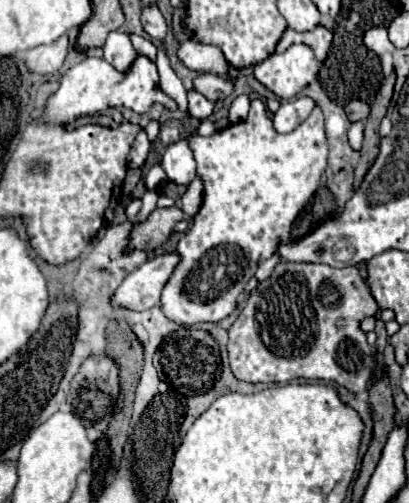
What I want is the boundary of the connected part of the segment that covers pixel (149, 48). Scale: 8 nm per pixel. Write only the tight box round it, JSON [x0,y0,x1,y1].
[129,34,157,62]

